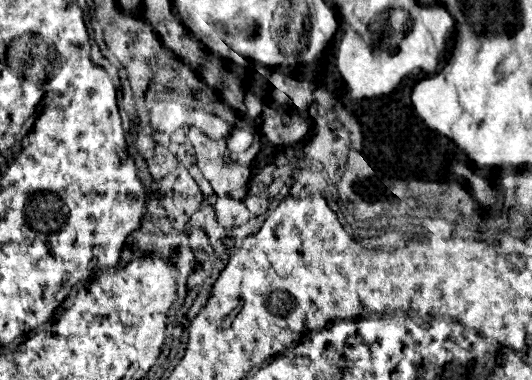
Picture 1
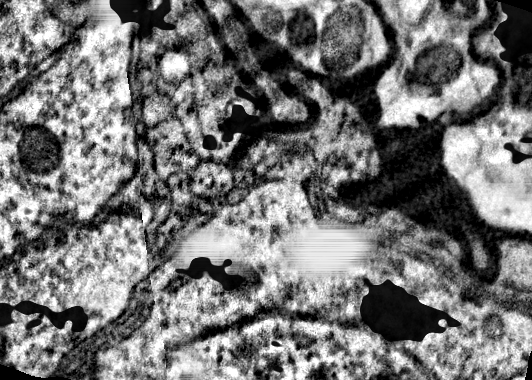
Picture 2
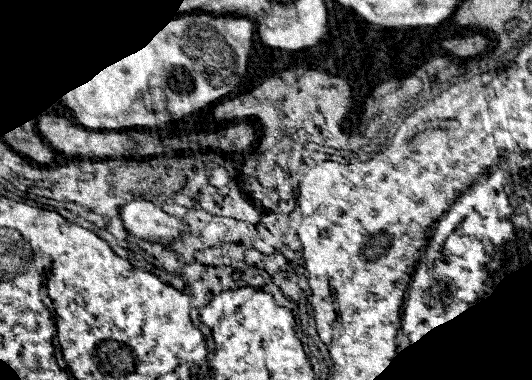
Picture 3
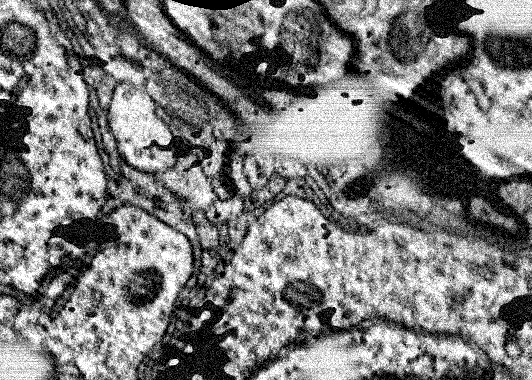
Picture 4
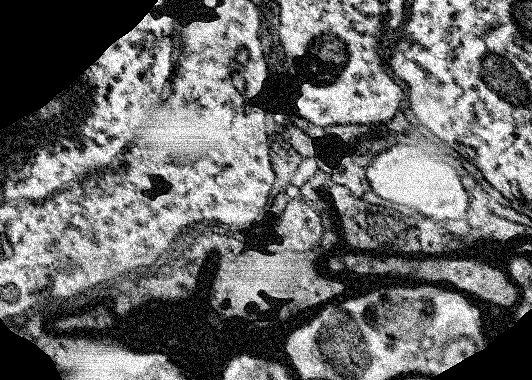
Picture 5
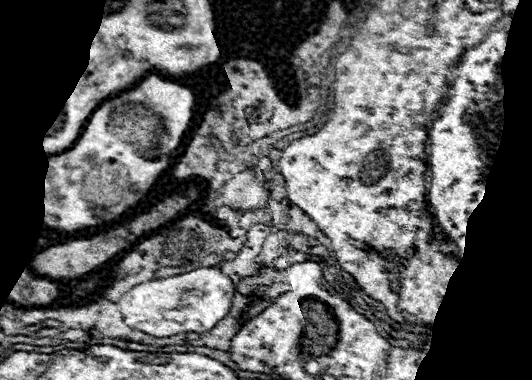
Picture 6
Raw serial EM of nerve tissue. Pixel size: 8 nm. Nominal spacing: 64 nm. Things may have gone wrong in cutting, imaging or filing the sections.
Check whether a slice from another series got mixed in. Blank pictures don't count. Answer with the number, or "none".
none

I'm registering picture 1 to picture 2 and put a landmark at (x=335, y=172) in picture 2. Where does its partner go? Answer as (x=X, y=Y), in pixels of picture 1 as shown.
(x=346, y=176)

